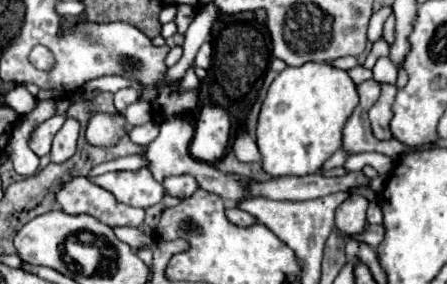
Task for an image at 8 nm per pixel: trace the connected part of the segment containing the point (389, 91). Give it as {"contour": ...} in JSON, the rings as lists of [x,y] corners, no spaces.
{"contour":[[[379,83],[381,85],[381,97],[377,99],[377,103],[371,107],[369,111],[369,121],[373,127],[373,135],[377,139],[391,139],[391,131],[389,131],[389,121],[393,117],[391,105],[395,101],[395,93],[397,87],[389,85],[389,83]]]}

